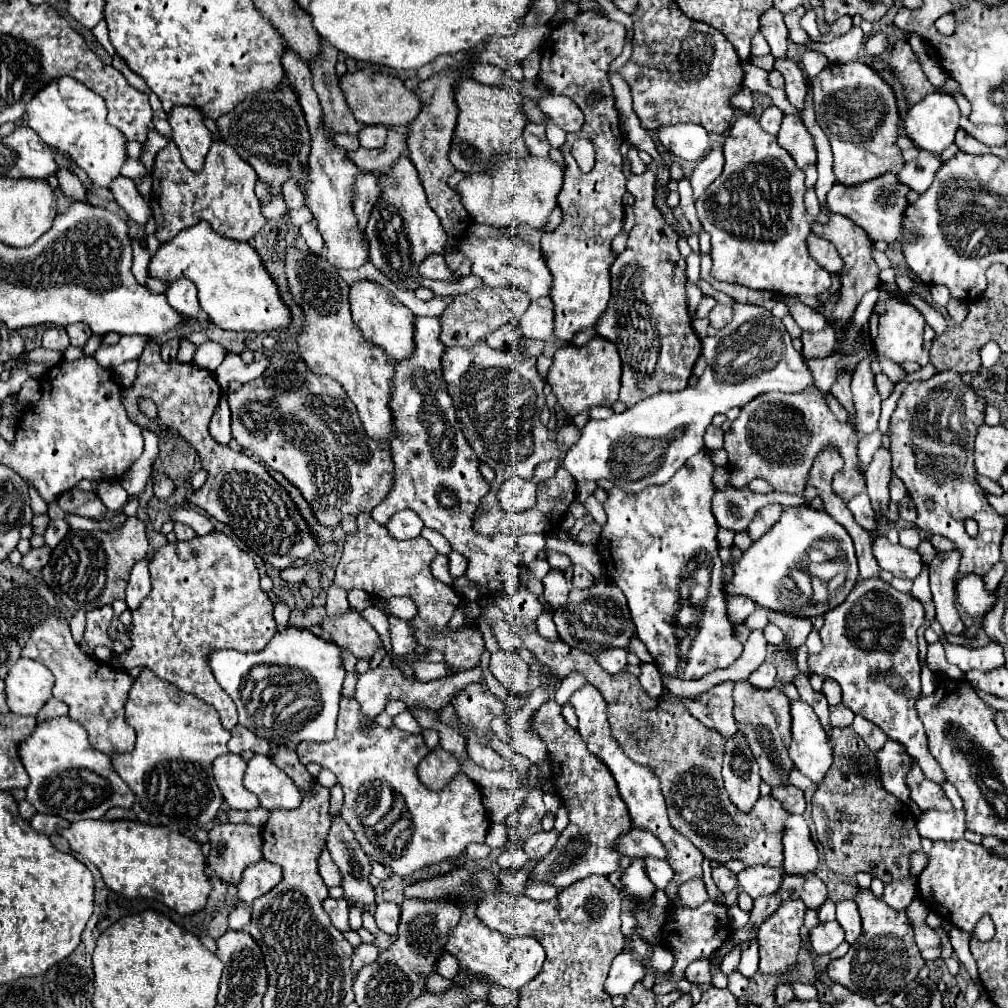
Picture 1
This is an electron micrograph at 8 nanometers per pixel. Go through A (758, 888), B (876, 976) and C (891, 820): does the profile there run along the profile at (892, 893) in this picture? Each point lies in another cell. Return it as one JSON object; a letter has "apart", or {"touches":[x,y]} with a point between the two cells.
{"A":"apart","B":{"touches":[890,906]},"C":{"touches":[897,879]}}

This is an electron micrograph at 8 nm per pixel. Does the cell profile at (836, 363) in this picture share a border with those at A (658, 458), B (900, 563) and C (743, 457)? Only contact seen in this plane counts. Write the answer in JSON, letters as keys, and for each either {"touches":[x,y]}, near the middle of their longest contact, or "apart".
{"A":{"touches":[811,373]},"B":"apart","C":{"touches":[820,390]}}

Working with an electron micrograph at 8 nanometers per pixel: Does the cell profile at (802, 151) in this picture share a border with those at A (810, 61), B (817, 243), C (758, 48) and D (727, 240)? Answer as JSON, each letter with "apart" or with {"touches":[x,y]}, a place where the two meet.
{"A":"apart","B":"apart","C":"apart","D":{"touches":[789,153]}}

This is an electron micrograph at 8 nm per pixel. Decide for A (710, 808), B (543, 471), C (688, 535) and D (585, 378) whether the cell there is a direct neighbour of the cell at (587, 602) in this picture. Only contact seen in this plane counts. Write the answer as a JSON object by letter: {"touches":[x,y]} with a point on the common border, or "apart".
{"A":{"touches":[576,647]},"B":"apart","C":{"touches":[621,591]},"D":"apart"}

